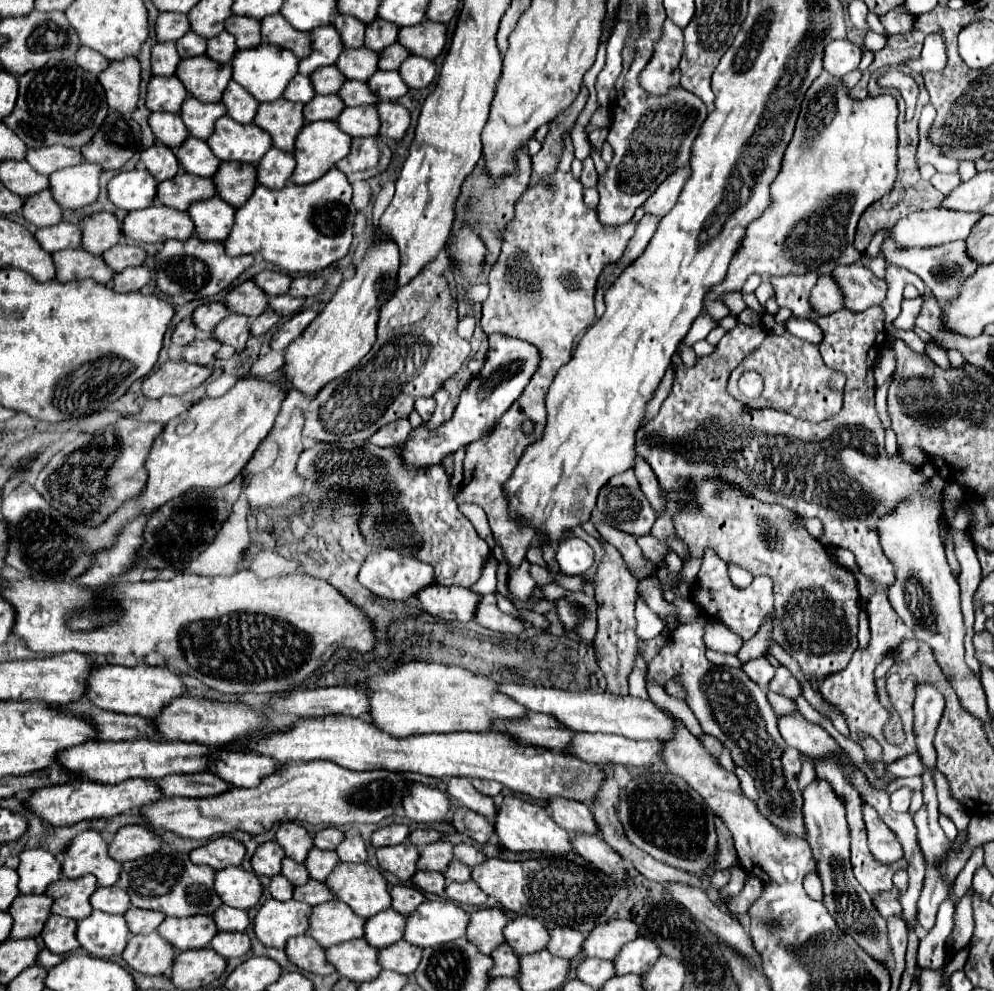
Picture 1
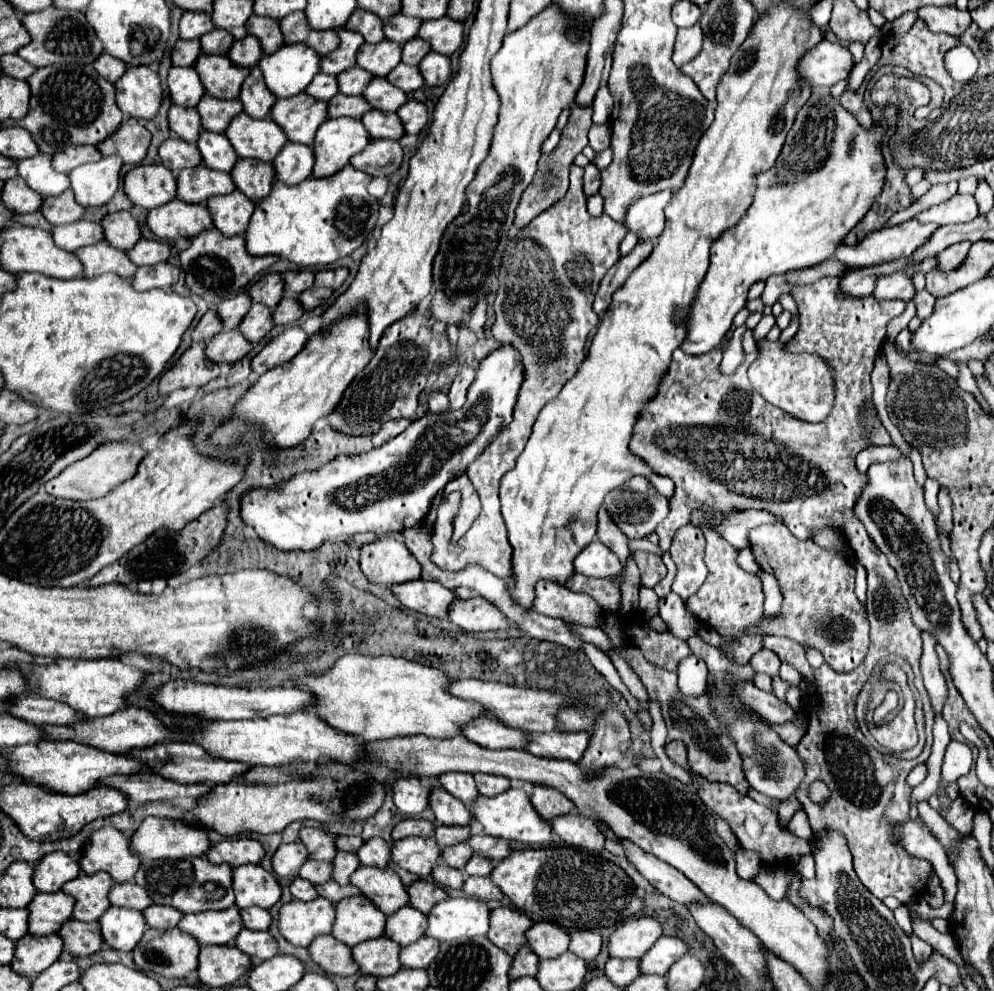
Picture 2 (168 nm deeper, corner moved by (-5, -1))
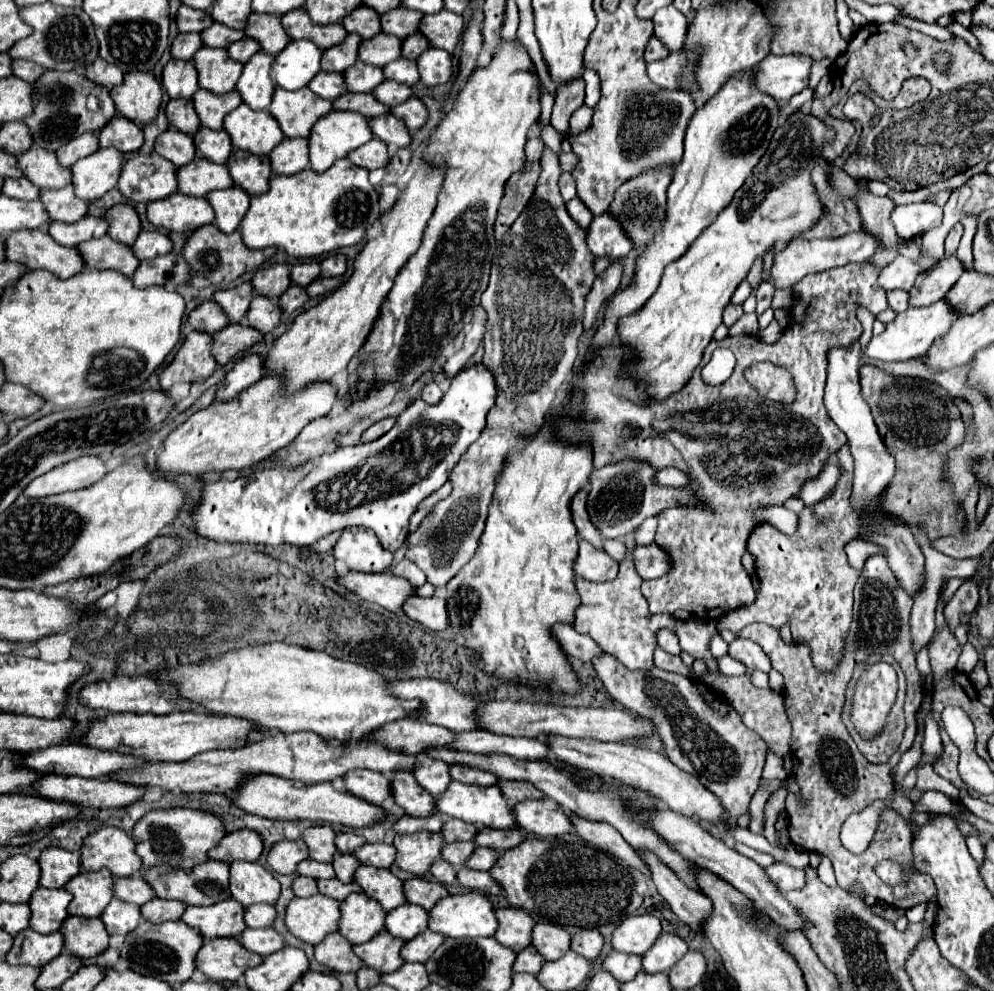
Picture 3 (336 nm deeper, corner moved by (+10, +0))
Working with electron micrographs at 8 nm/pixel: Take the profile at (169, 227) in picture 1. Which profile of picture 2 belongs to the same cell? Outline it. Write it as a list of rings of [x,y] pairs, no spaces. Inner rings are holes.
[[[179,198],[149,212],[147,224],[161,240],[193,238],[213,226],[205,204],[187,204]]]

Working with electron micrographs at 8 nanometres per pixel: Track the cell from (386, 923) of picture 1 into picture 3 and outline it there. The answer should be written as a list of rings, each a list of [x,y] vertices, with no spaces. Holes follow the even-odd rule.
[[[404,903],[392,911],[388,911],[384,921],[384,931],[390,935],[410,941],[418,933],[422,933],[428,925],[428,911],[422,907],[416,907],[412,903]]]

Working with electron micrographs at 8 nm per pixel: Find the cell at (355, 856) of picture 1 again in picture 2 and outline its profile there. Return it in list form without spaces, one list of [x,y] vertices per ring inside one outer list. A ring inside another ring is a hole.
[[[371,838],[357,850],[357,856],[365,866],[387,868],[391,862],[391,846],[383,838]]]

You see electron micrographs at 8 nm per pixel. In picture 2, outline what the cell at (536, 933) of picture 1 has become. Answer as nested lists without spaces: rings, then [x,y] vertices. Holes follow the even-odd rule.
[[[537,922],[527,930],[527,944],[541,960],[559,958],[569,948],[569,934],[551,922]]]

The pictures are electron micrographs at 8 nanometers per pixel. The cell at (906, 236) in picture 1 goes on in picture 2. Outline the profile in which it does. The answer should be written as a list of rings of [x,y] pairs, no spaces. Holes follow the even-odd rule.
[[[915,218],[907,220],[903,224],[897,226],[883,226],[881,230],[869,232],[863,240],[859,240],[859,244],[855,246],[847,246],[847,244],[839,244],[839,248],[833,252],[833,258],[839,260],[843,266],[847,268],[865,268],[871,264],[879,264],[879,262],[887,262],[887,260],[895,260],[895,258],[903,258],[903,256],[911,256],[921,244],[927,242],[927,238],[937,230],[939,226],[935,224],[921,224]]]

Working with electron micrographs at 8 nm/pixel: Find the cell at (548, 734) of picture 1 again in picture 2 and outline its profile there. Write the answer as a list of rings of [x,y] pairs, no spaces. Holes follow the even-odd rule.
[[[475,718],[467,722],[461,728],[461,734],[469,742],[491,750],[499,750],[499,748],[523,750],[523,746],[527,746],[527,732],[513,730],[505,724],[499,724],[497,720],[487,720],[487,718]]]

